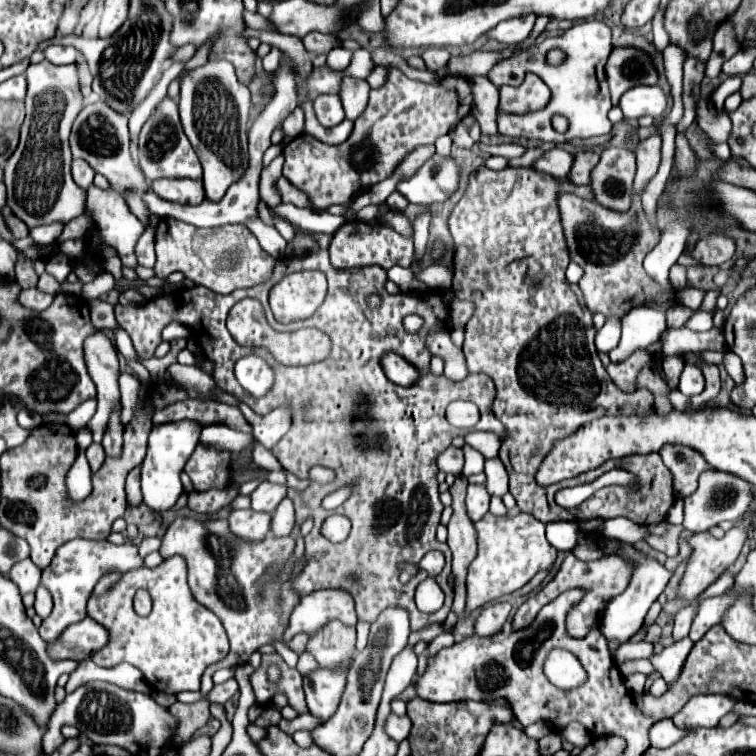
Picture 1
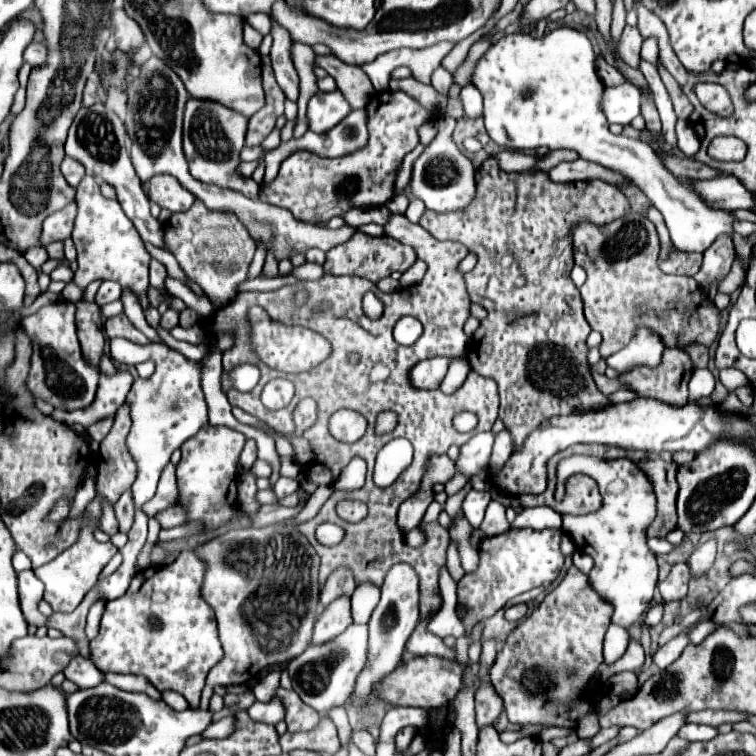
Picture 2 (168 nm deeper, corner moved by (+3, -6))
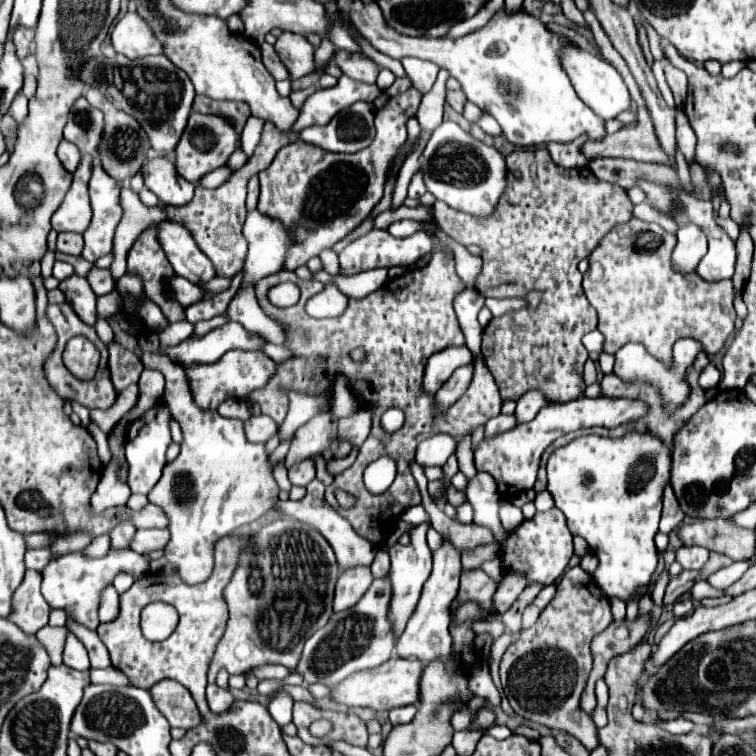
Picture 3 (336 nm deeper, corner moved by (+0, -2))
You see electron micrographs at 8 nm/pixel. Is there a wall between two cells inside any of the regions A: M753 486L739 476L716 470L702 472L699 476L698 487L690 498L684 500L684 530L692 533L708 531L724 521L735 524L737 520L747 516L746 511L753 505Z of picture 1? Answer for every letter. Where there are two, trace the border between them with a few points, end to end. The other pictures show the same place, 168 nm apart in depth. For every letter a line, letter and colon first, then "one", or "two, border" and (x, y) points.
A: one

